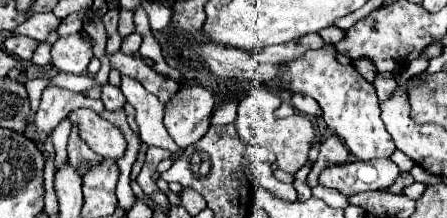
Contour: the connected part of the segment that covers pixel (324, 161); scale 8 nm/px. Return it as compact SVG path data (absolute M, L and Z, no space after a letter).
M331 136L329 140L325 140L319 148L319 160L313 166L307 176L307 183L311 188L318 185L319 175L327 166L333 164L347 164L349 162L349 150L341 144L341 140L337 136Z

